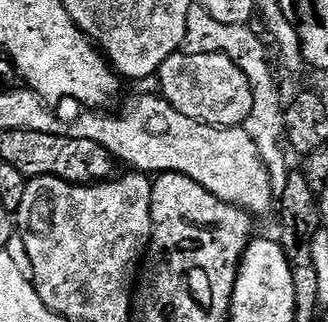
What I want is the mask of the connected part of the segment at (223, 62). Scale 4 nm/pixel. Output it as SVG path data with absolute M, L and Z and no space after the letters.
M182 50L163 62L159 71L160 95L179 114L195 118L195 122L210 124L216 128L236 128L244 125L247 114L251 114L253 94L247 74L235 66L231 58L223 53L187 54Z

